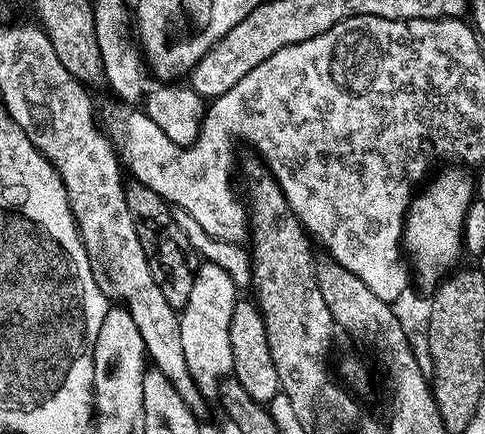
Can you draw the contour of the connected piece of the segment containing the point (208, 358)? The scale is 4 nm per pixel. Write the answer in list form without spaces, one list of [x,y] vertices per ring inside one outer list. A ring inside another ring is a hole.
[[[203,262],[197,271],[187,305],[180,311],[179,340],[187,369],[201,395],[206,399],[219,396],[221,382],[232,372],[233,353],[230,346],[230,318],[239,296],[230,273],[222,267]]]

